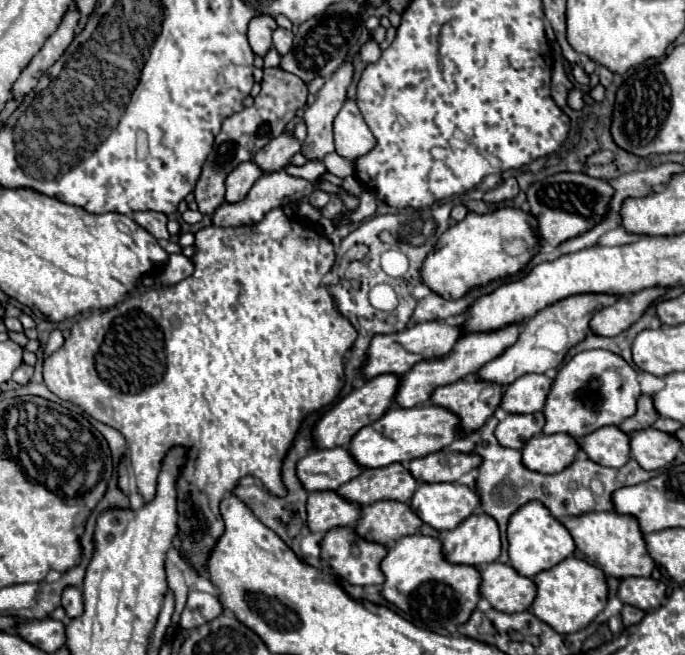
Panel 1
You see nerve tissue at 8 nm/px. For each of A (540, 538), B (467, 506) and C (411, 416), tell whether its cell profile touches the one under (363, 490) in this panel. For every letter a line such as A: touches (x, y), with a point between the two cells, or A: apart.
A: apart
B: touches (412, 493)
C: touches (385, 466)

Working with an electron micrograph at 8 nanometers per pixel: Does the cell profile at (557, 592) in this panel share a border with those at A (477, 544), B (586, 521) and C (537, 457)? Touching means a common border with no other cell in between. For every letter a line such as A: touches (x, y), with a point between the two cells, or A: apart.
A: apart
B: touches (591, 564)
C: apart

